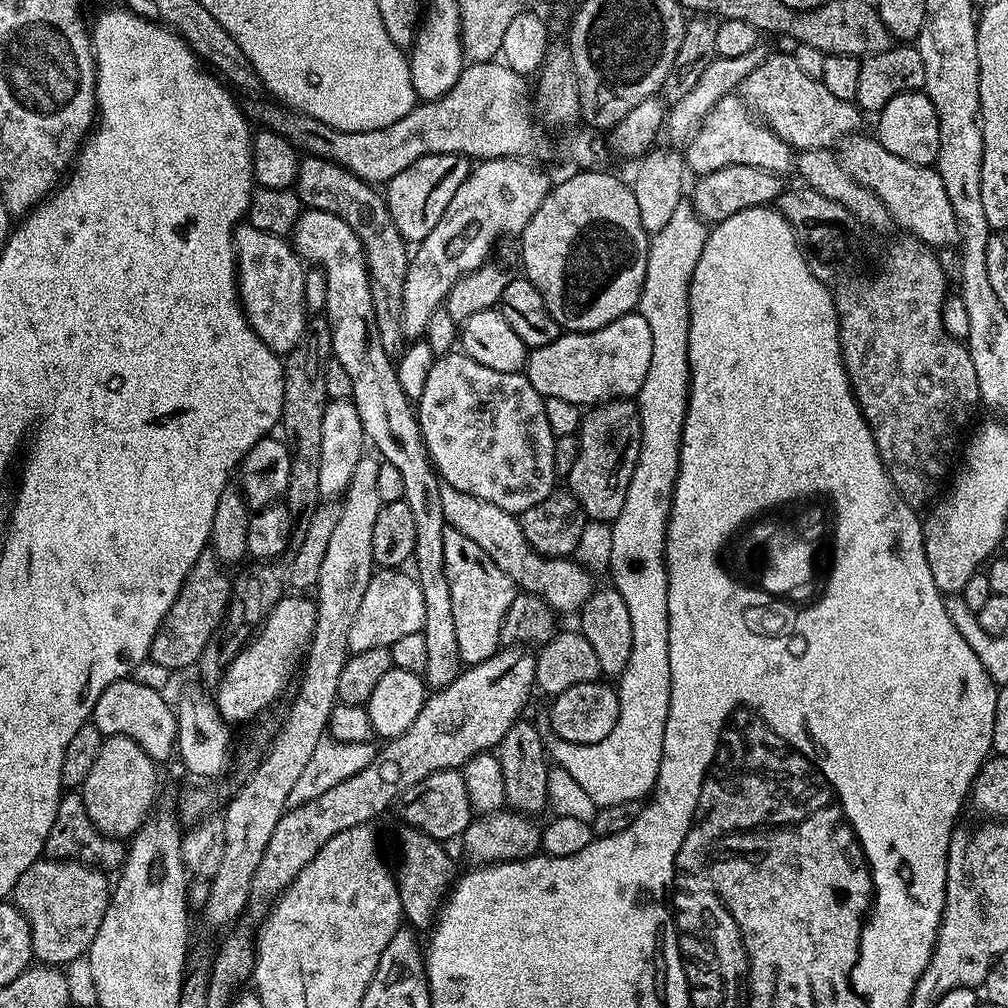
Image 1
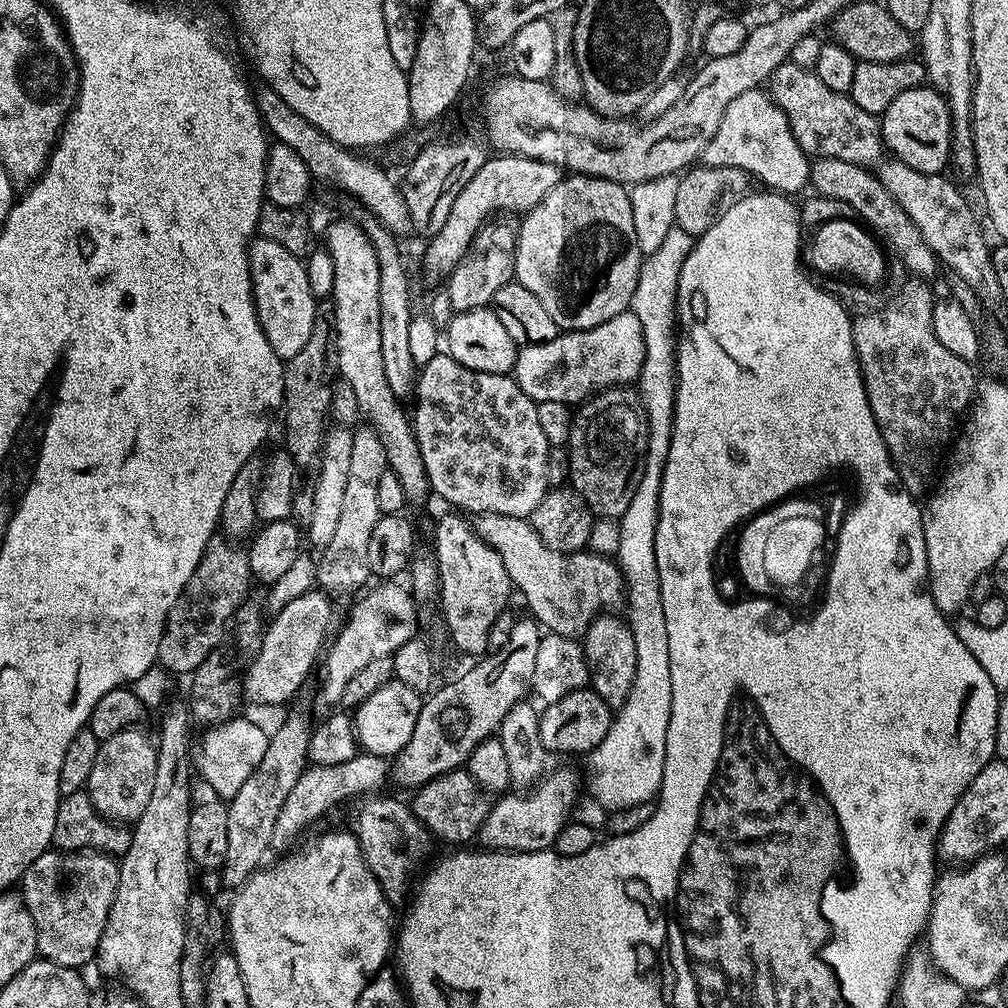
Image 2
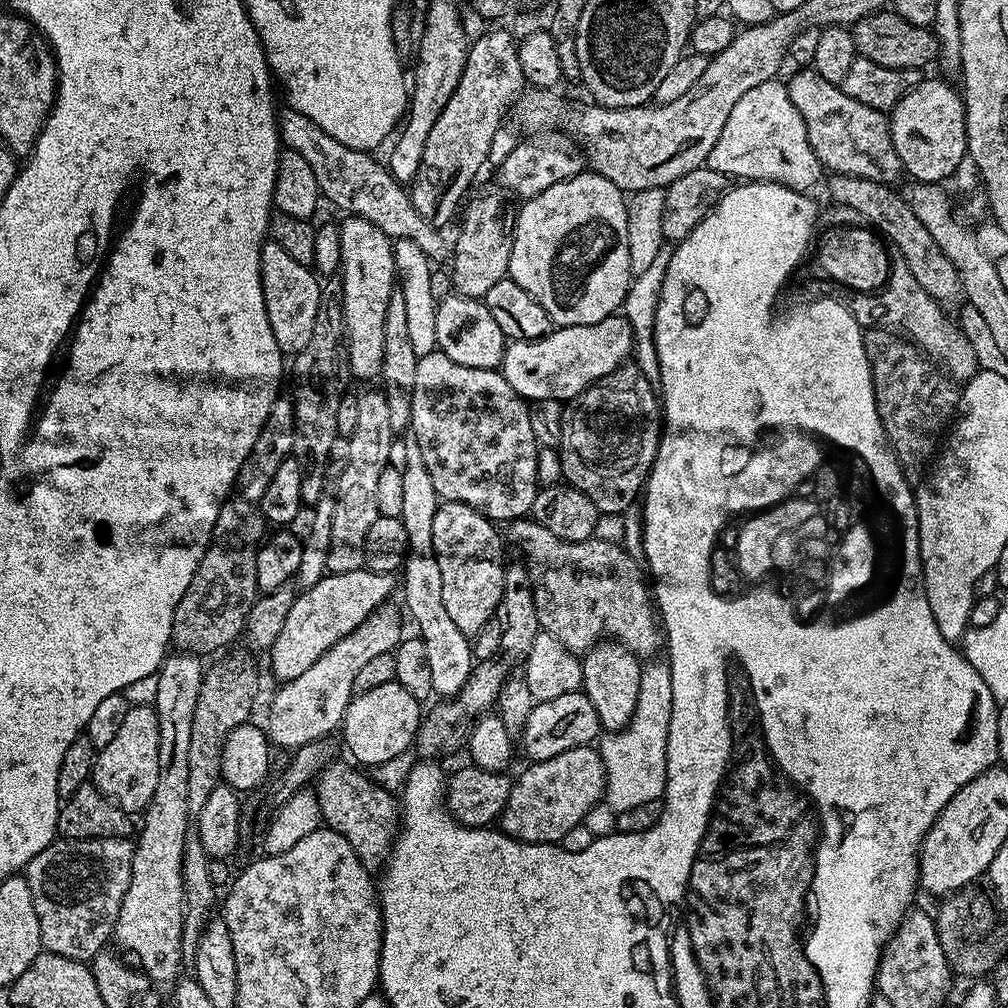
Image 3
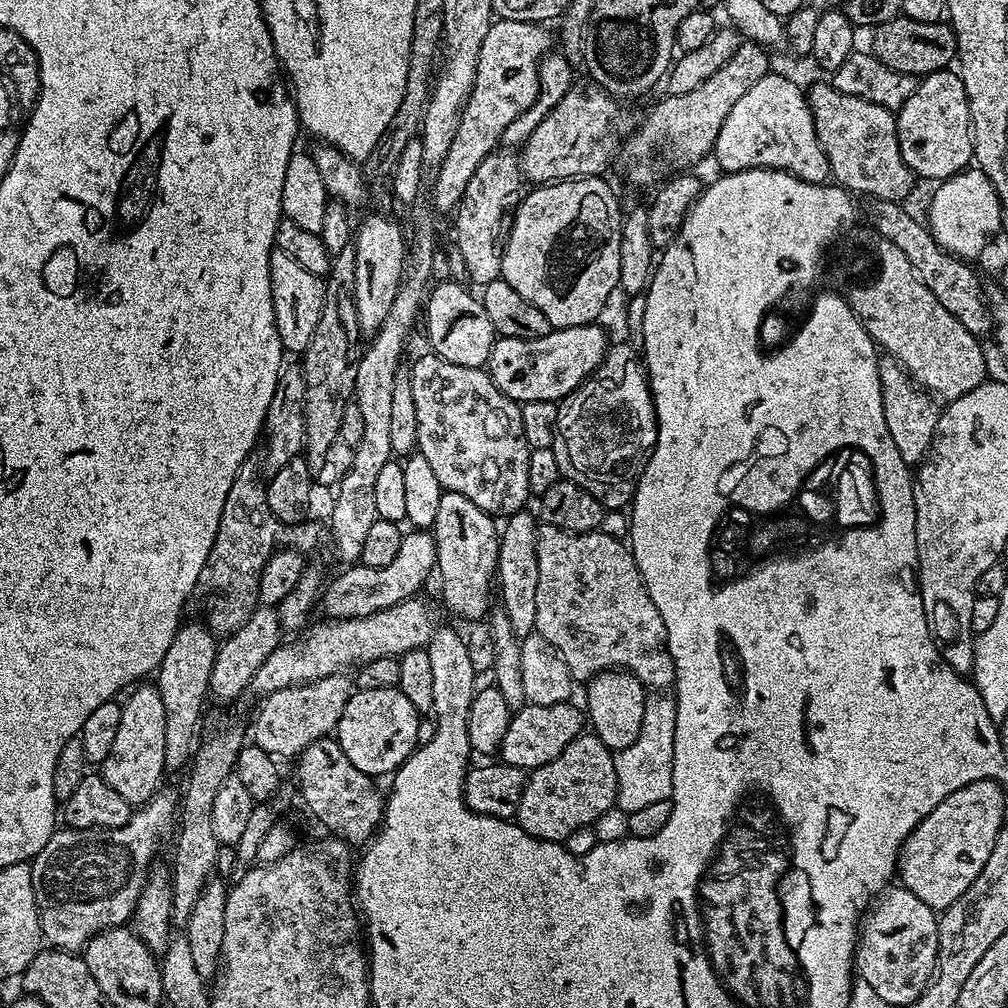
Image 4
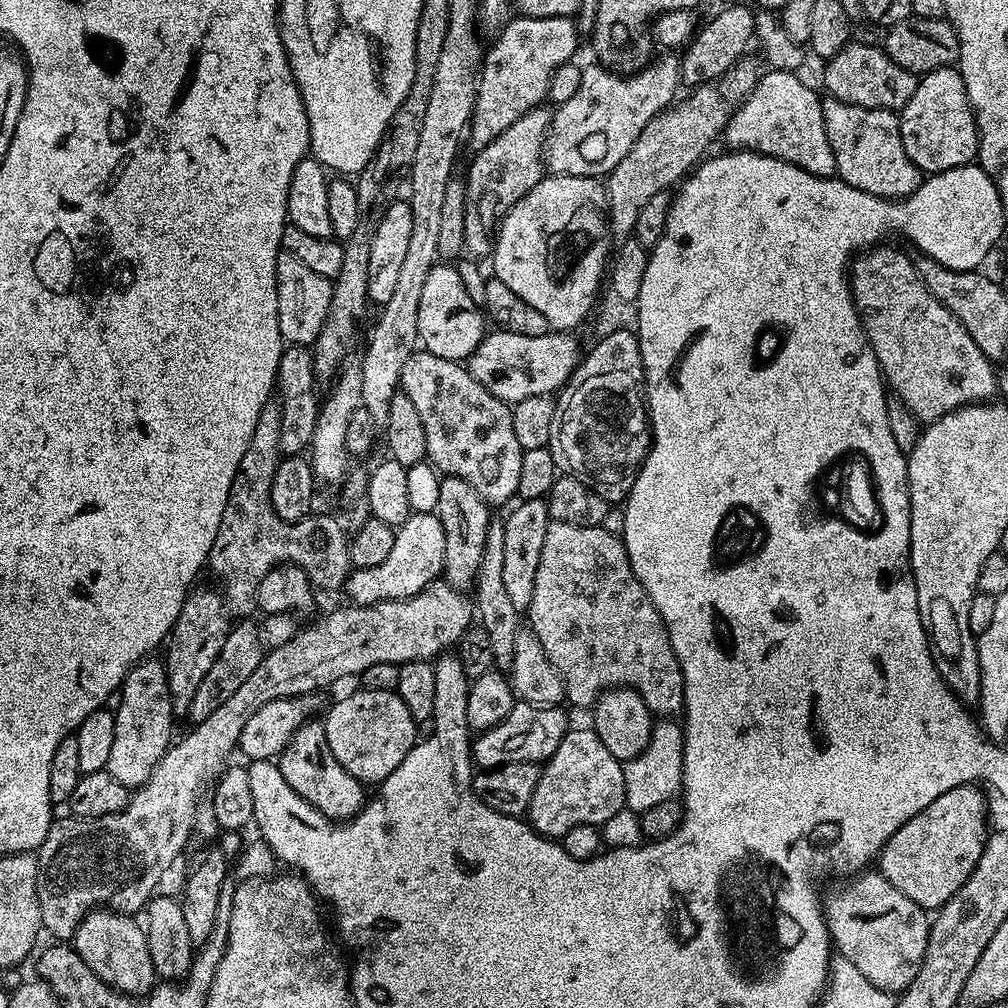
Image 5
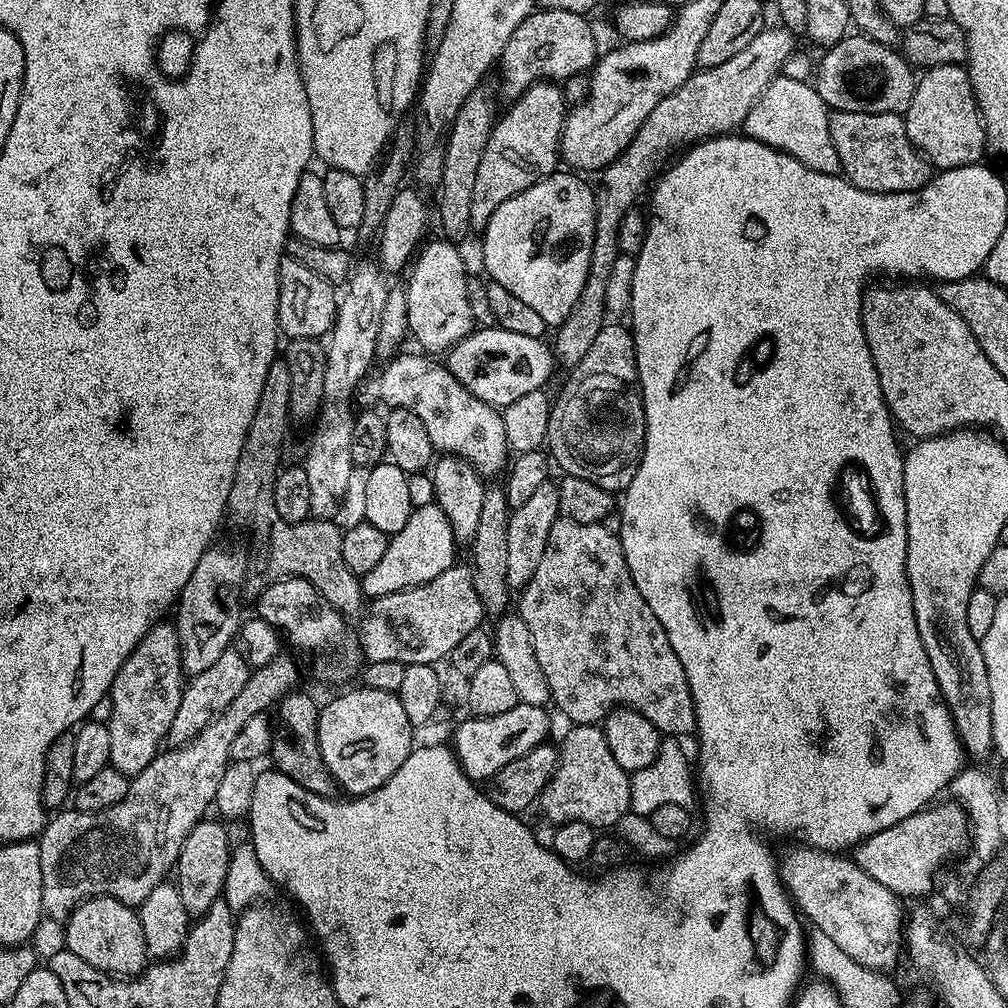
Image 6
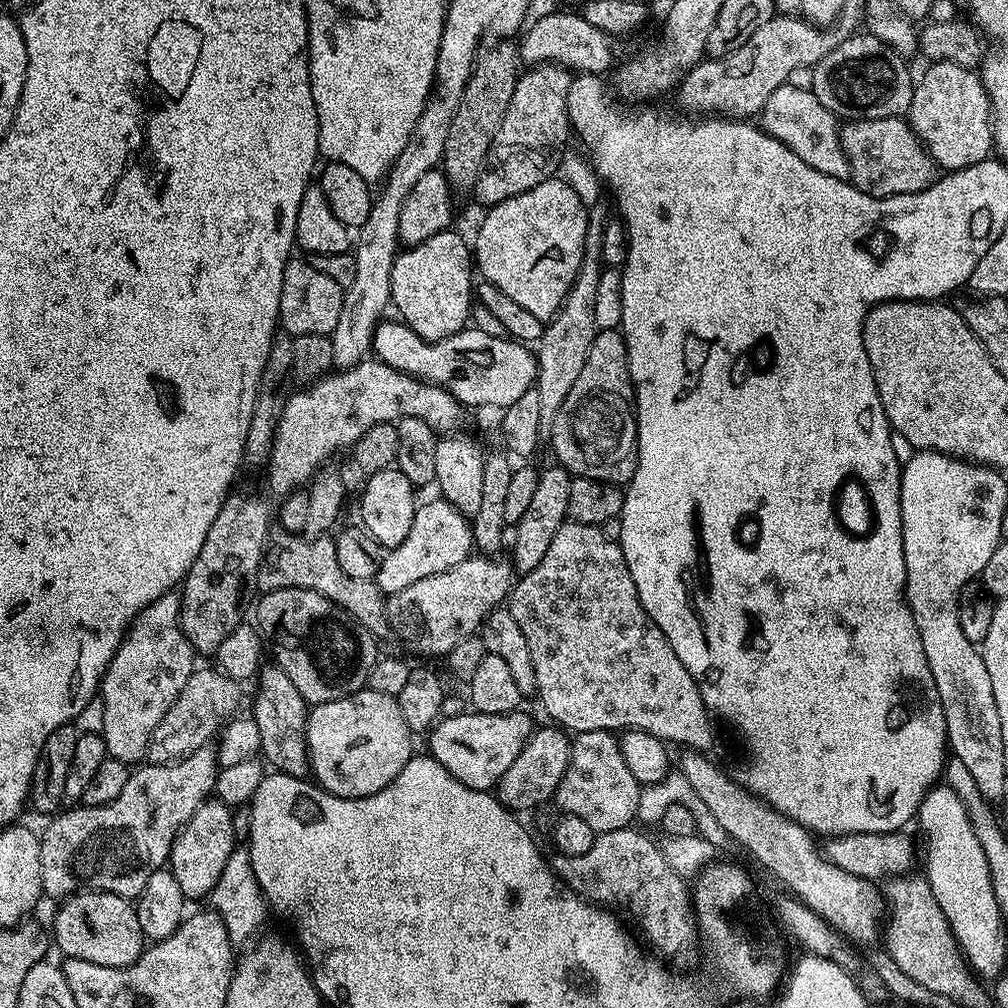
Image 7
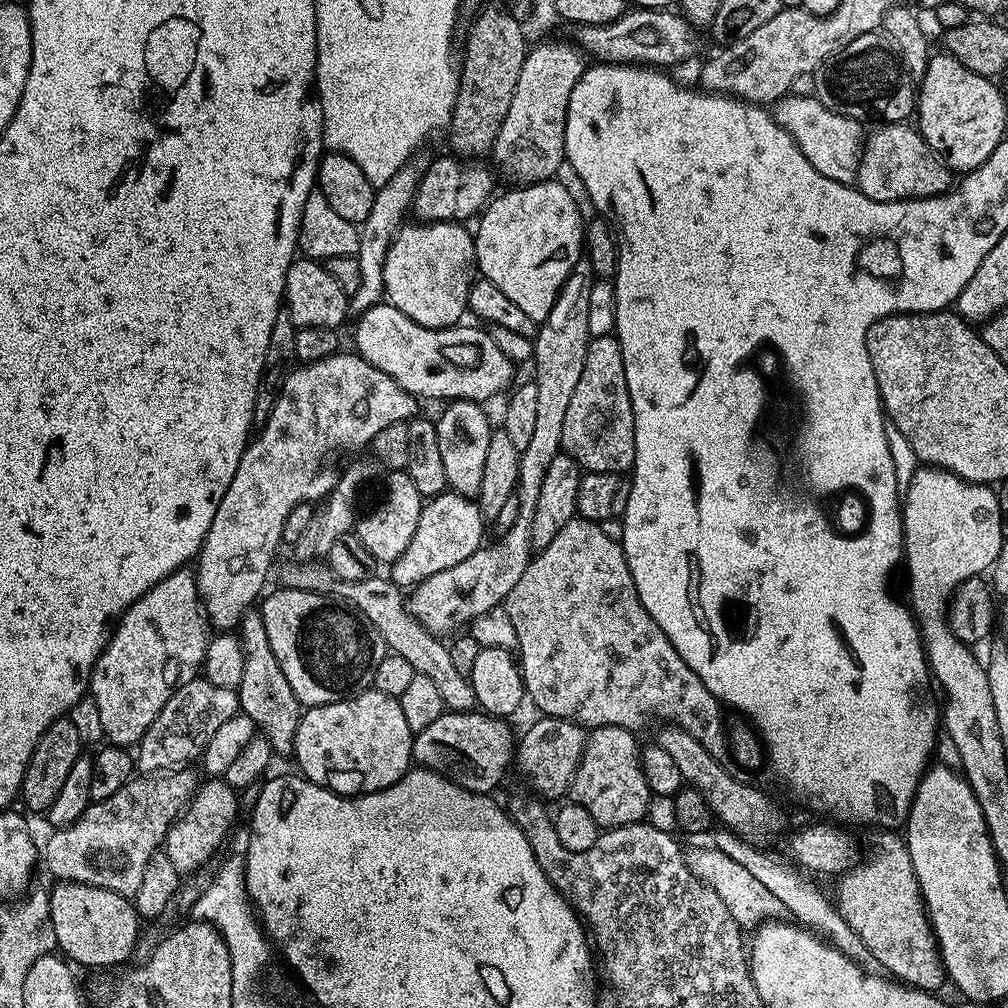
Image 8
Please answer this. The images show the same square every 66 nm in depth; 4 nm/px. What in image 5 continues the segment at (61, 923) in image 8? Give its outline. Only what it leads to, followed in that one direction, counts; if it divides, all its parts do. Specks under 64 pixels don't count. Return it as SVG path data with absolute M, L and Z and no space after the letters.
M97 910L86 914L78 926L76 935L70 941L77 954L106 982L118 992L129 996L146 996L152 991L158 977L154 962L150 958L148 933L139 919L122 912Z

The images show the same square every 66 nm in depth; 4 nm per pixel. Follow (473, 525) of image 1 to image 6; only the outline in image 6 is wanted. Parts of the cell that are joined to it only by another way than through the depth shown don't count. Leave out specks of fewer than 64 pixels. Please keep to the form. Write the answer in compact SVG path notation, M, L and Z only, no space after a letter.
M557 518L554 526L550 526L550 538L546 538L546 550L542 553L541 560L534 570L534 578L519 593L520 608L518 614L526 626L530 626L530 638L534 642L534 654L538 657L538 666L542 666L542 674L546 674L546 682L550 686L552 695L551 703L560 707L564 716L572 719L573 725L594 724L599 725L615 708L633 708L642 718L648 718L654 722L654 726L665 737L685 738L691 737L696 730L696 711L694 710L694 698L690 694L690 682L686 682L686 670L682 670L682 662L678 662L678 654L674 654L674 646L670 646L670 638L666 630L662 630L662 622L646 606L646 598L638 590L634 578L630 574L630 566L626 566L626 554L620 545L619 536L610 534L602 524L583 524L582 522L570 522L563 518Z

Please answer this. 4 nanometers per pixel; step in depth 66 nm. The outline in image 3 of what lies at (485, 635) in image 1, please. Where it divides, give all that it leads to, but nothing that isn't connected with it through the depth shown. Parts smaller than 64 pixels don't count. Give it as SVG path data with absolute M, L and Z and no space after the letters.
M445 500L440 505L440 509L436 511L434 514L434 534L432 535L432 554L436 557L436 561L438 562L438 570L442 570L442 606L446 606L446 614L450 614L450 618L454 622L454 626L458 626L458 630L462 630L462 634L464 636L467 636L469 638L474 638L479 634L479 632L482 630L482 626L486 626L486 622L490 622L494 617L497 615L498 609L500 608L500 599L502 598L502 590L504 589L504 569L506 567L506 559L504 560L504 544L505 541L502 539L500 541L500 536L498 533L496 533L497 525L493 523L493 521L489 520L487 516L484 516L482 513L480 513L478 510L474 510L470 506L466 506L462 502L454 502L453 500Z

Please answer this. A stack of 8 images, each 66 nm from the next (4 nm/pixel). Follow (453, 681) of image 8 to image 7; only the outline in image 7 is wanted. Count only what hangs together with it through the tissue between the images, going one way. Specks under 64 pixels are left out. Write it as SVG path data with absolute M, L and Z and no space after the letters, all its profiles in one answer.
M277 531L271 537L270 543L264 549L264 557L260 563L260 568L256 571L255 587L261 593L273 592L279 588L305 588L306 590L314 590L318 594L322 594L322 598L326 598L332 604L336 604L339 608L345 608L347 612L359 624L363 624L373 636L383 637L384 631L389 631L388 610L386 607L386 597L384 591L376 585L375 580L367 580L366 578L350 578L350 574L342 571L342 566L338 566L338 554L336 553L336 541L331 535L323 535L308 539L303 534L294 532Z

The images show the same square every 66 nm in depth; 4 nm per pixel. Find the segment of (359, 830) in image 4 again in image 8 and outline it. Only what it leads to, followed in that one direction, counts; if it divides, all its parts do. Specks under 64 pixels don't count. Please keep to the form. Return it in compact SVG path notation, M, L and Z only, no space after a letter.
M249 610L244 613L238 625L238 635L244 651L242 682L238 689L240 712L256 723L259 733L267 738L277 757L291 757L302 705L294 690L290 690L290 682L286 682L282 666L278 666L278 658L274 658L274 650L270 650L270 637L266 634L266 626L262 623L259 611Z

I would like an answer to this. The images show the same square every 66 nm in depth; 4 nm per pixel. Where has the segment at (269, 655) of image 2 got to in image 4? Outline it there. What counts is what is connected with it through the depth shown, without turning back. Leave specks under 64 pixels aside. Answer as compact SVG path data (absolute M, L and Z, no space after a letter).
M408 530L404 532L402 546L394 562L386 566L371 568L359 562L345 567L344 573L336 581L329 583L322 592L324 616L338 620L362 618L378 610L386 610L403 600L413 599L428 575L433 575L436 567L436 543L428 530Z

